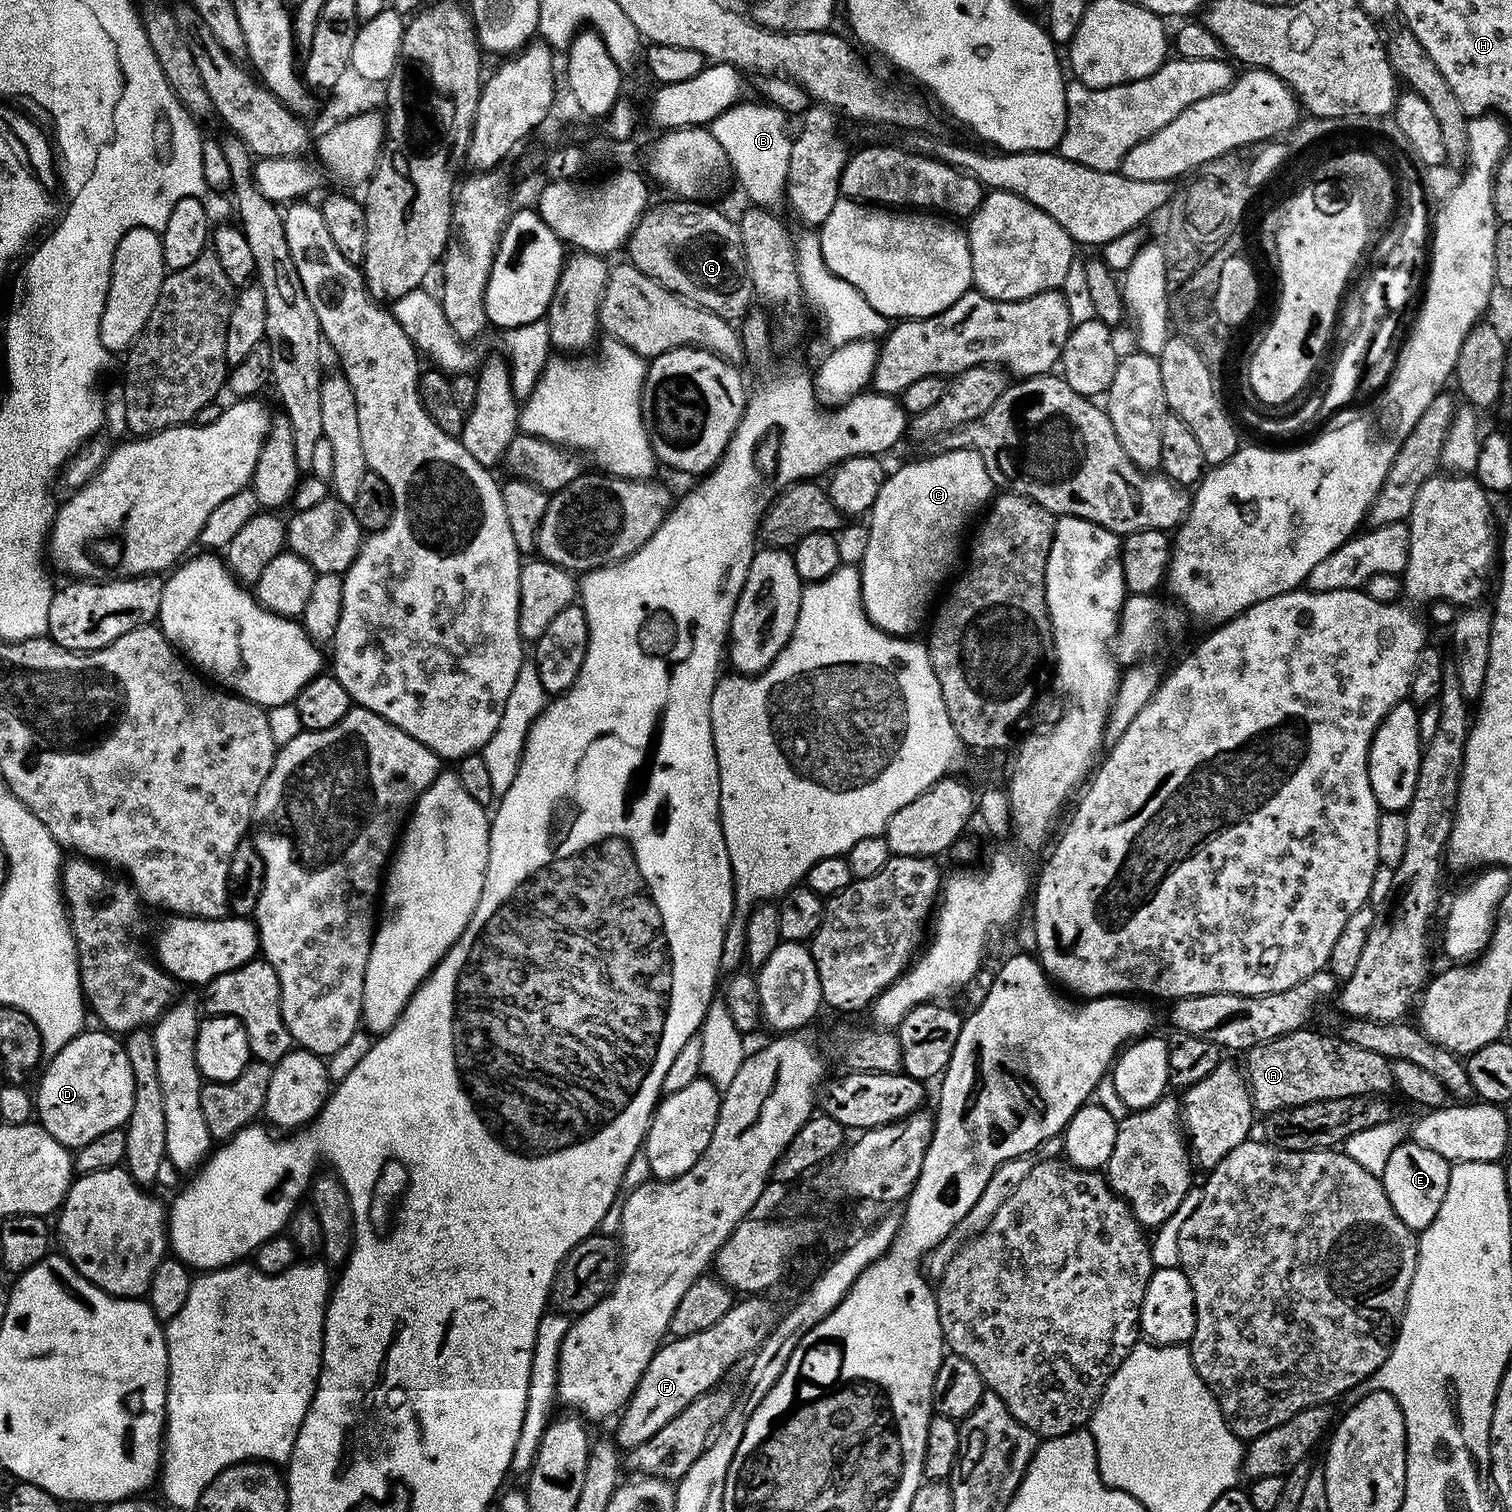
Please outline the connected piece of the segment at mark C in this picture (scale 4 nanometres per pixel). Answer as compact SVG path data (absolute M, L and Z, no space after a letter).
M972 448L940 450L937 456L932 456L929 460L916 460L913 464L902 465L893 476L891 473L891 475L885 479L882 490L878 494L878 498L874 502L870 513L868 541L866 542L866 558L862 558L862 562L858 566L860 570L860 603L864 605L864 613L867 614L869 622L872 623L875 628L880 629L881 632L888 632L891 636L908 638L916 634L916 631L920 628L920 623L924 620L924 615L926 615L925 620L929 615L928 603L935 598L936 591L940 588L940 583L942 583L944 579L946 579L945 581L949 579L948 571L950 571L952 567L955 569L958 561L961 559L962 544L960 548L960 539L964 536L964 527L967 526L968 519L970 519L976 511L979 513L981 509L993 499L993 496L994 485L992 483L992 474L988 471L988 467L982 462L982 454L978 454Z

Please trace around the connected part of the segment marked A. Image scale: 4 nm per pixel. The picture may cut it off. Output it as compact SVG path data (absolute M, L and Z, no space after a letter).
M1305 1026L1282 1038L1274 1038L1270 1042L1248 1049L1246 1053L1248 1061L1245 1064L1243 1062L1242 1068L1246 1073L1246 1081L1257 1113L1267 1114L1283 1108L1306 1106L1310 1102L1322 1102L1334 1098L1379 1096L1393 1091L1392 1066L1388 1058L1372 1050L1352 1045L1339 1035L1327 1036L1324 1032L1311 1032L1310 1029L1311 1027Z

